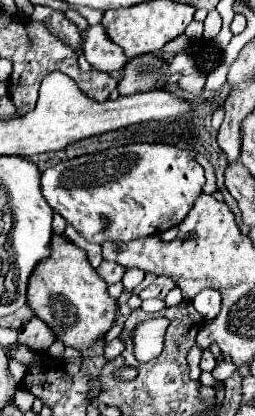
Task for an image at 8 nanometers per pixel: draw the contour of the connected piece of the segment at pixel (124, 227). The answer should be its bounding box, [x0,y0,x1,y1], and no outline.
[40,143,204,245]

